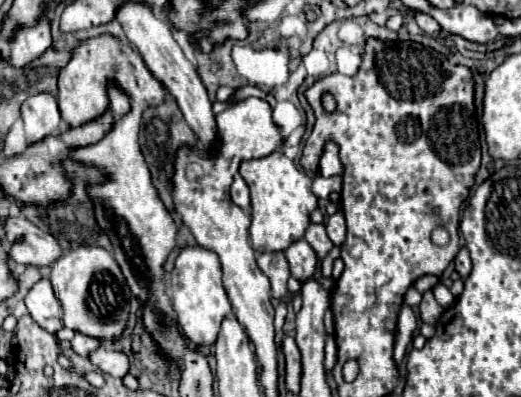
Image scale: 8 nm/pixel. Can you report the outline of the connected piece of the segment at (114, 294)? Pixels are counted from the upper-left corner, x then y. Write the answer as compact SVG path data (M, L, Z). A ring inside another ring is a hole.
M78 247L52 263L50 283L56 299L62 303L64 327L100 341L120 341L130 315L130 287L112 257L102 247Z

